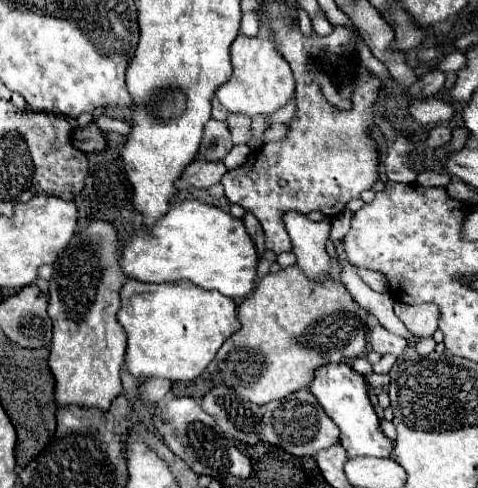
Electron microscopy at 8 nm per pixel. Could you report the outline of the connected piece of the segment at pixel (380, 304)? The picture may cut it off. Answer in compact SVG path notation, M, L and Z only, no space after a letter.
M336 243L336 251L338 251L340 259L344 261L342 283L344 283L344 287L350 291L350 295L352 295L366 311L370 311L370 313L380 321L382 327L386 327L388 331L392 331L392 333L396 333L396 335L400 335L400 337L410 339L410 331L404 327L404 323L402 323L402 321L394 315L394 311L392 311L392 303L394 303L392 295L372 291L372 289L356 275L354 265L350 265L348 259L346 259L346 255L344 255L344 245L342 245L342 243Z

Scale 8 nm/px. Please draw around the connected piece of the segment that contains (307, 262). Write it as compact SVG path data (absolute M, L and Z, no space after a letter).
M292 211L284 217L284 223L294 245L298 267L304 271L304 275L316 283L324 283L326 279L330 279L330 255L326 251L330 233L328 219L316 223L306 215Z

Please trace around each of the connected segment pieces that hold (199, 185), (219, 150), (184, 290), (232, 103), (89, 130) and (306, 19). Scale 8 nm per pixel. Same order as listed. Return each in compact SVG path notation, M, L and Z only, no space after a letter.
M194 161L184 169L180 179L188 181L196 189L208 189L210 185L220 183L224 173L226 173L224 163L198 163L198 161Z
M210 119L204 125L204 135L200 149L196 153L196 159L204 161L222 161L232 149L232 139L230 139L230 129L224 123L218 123Z
M126 279L122 287L124 289L120 291L122 307L118 313L118 323L124 327L127 337L125 367L138 379L160 377L168 381L192 381L208 367L222 343L240 329L240 323L236 319L236 303L230 297L218 291L202 291L190 281L156 285Z
M238 33L238 37L232 43L230 49L232 57L232 77L226 81L226 85L220 85L216 89L218 101L232 113L242 115L272 115L280 107L284 107L296 89L296 81L292 75L292 69L288 61L278 53L272 41L258 39L258 37L246 37L244 33Z
M90 123L74 131L74 147L78 147L84 153L102 153L108 147L108 143L98 125Z
M302 8L298 9L298 24L301 32L304 35L310 36L314 33L310 17L307 12Z

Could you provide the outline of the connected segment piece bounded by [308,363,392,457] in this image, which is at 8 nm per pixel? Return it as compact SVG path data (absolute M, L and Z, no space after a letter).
M328 363L314 371L314 379L308 385L310 393L318 399L326 415L340 429L340 443L346 449L348 457L372 455L372 457L388 457L392 453L392 441L380 431L376 411L368 397L368 385L360 373L356 373L346 363Z

